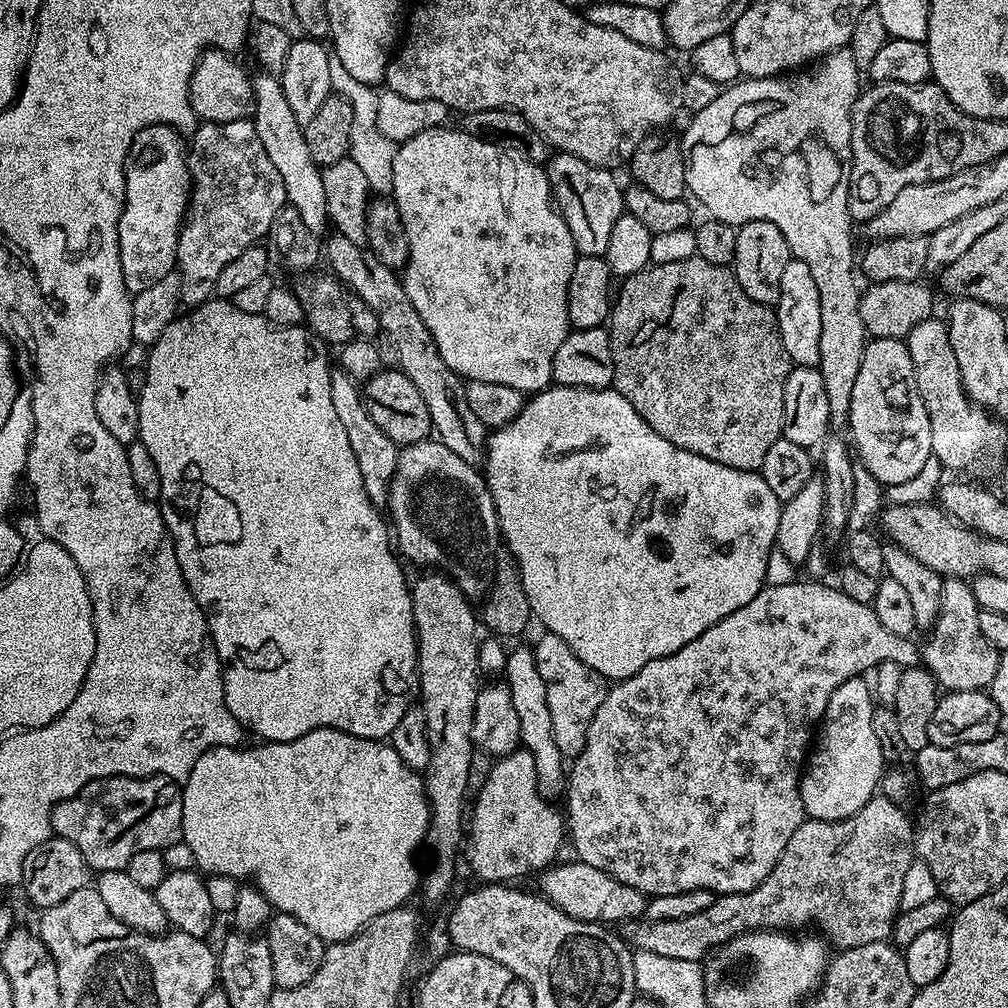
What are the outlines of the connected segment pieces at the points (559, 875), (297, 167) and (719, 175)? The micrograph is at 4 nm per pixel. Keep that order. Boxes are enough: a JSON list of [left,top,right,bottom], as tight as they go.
[[538,859,649,926],[250,70,329,234],[680,48,866,429]]

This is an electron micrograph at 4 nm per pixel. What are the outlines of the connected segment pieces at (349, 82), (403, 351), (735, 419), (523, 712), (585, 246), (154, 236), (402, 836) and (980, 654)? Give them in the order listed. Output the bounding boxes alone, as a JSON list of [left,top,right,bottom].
[[328,53,398,196],[322,234,490,465],[610,255,794,472],[502,648,566,801],[546,152,626,256],[118,124,192,294],[182,728,432,944],[922,578,1001,692]]

